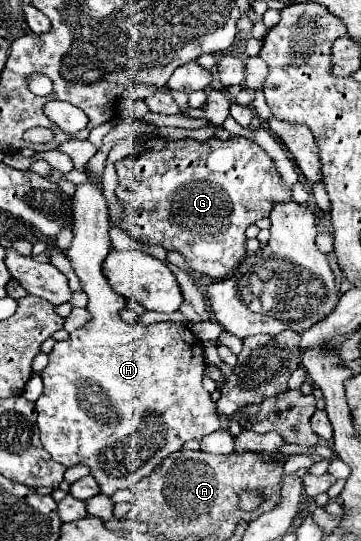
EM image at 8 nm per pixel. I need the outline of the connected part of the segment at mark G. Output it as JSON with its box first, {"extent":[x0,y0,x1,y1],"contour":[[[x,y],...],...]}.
{"extent":[115,137,291,279],"contour":[[[213,137],[199,143],[195,139],[169,141],[161,151],[143,151],[135,157],[115,163],[119,185],[115,195],[123,207],[123,215],[115,221],[131,239],[147,245],[161,245],[179,251],[187,265],[211,279],[225,279],[245,257],[245,229],[267,217],[273,201],[289,201],[291,187],[285,187],[271,157],[245,137],[225,141]]]}

